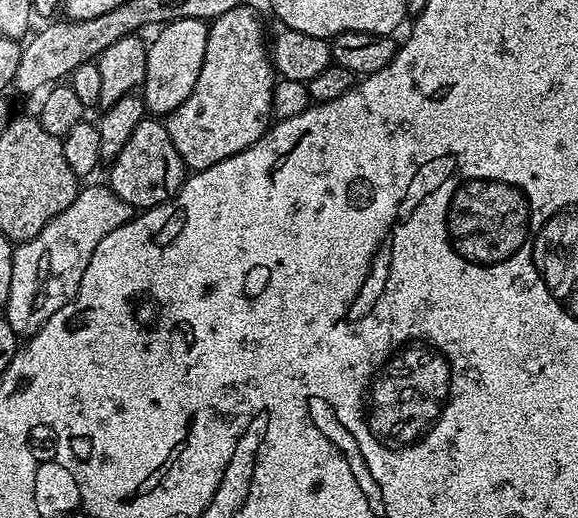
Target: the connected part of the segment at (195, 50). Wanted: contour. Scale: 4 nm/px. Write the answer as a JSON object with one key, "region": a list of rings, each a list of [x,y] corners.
{"region":[[[182,19],[170,21],[159,26],[153,41],[147,42],[146,75],[142,86],[144,108],[157,118],[167,118],[186,99],[190,99],[190,91],[194,91],[194,83],[198,83],[198,71],[202,67],[202,59],[206,59],[206,43],[208,42],[209,22],[198,19]]]}

